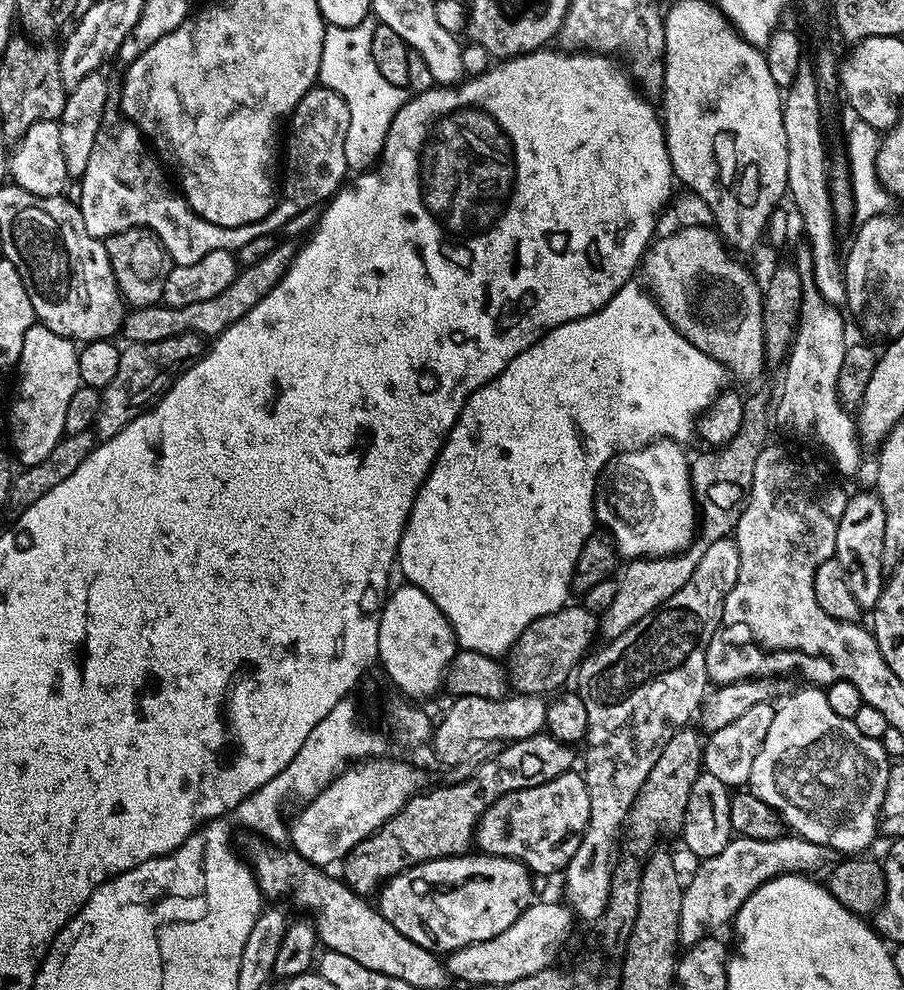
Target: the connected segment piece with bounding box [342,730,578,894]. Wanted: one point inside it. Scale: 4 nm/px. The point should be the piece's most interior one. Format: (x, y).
(442, 822)

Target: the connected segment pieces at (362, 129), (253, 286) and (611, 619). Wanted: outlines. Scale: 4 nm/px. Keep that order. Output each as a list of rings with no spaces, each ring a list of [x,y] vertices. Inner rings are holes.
[[[368,15],[356,26],[327,25],[324,29],[322,60],[319,62],[317,79],[323,87],[334,90],[347,103],[350,123],[344,147],[347,166],[352,172],[367,171],[377,163],[398,110],[410,98],[407,89],[387,82],[374,63],[370,42],[373,41],[377,23],[373,15]]]
[[[284,242],[277,243],[261,260],[237,271],[234,282],[222,290],[222,294],[214,294],[214,298],[206,298],[206,302],[190,302],[190,306],[174,306],[169,308],[161,302],[149,308],[132,308],[124,317],[122,336],[128,344],[145,344],[146,342],[162,342],[162,338],[174,338],[187,332],[194,332],[204,338],[215,338],[234,322],[238,322],[258,302],[262,300],[286,274],[288,265],[292,263],[294,248]]]
[[[632,558],[627,561],[628,569],[619,577],[620,585],[614,602],[604,611],[598,620],[598,632],[605,641],[617,640],[630,626],[649,616],[666,598],[684,592],[688,587],[690,574],[681,571],[671,558]]]

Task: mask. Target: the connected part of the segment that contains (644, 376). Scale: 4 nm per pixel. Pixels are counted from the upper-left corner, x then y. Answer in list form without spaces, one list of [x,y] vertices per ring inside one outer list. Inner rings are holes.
[[[636,282],[623,284],[618,294],[614,294],[610,302],[606,302],[606,306],[602,306],[594,314],[580,316],[562,326],[548,329],[543,338],[515,356],[506,366],[506,370],[502,370],[502,374],[495,376],[489,384],[473,394],[460,409],[460,417],[456,419],[456,425],[448,431],[435,466],[428,472],[424,485],[418,490],[400,539],[398,568],[399,571],[400,568],[404,571],[404,576],[408,579],[405,581],[411,587],[421,588],[448,615],[452,629],[456,632],[457,645],[461,649],[503,657],[535,620],[565,607],[569,603],[572,577],[576,574],[576,563],[582,554],[582,546],[586,546],[586,540],[598,528],[598,485],[605,475],[606,466],[611,465],[617,453],[643,448],[645,444],[661,438],[673,442],[690,439],[692,432],[694,436],[697,431],[698,417],[710,409],[721,394],[716,389],[716,380],[726,380],[724,365],[720,363],[717,368],[696,368],[696,348],[692,344],[689,348],[680,348],[680,333],[664,317],[664,311],[655,299],[641,288]],[[648,336],[668,336],[668,348],[656,348],[656,340],[648,340]]]

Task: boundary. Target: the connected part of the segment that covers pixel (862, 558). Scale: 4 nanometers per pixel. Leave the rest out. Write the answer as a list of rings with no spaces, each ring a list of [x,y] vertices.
[[[875,491],[849,495],[846,510],[838,522],[835,560],[846,570],[850,591],[858,598],[861,609],[875,609],[886,583],[884,543],[886,542],[886,510]]]

